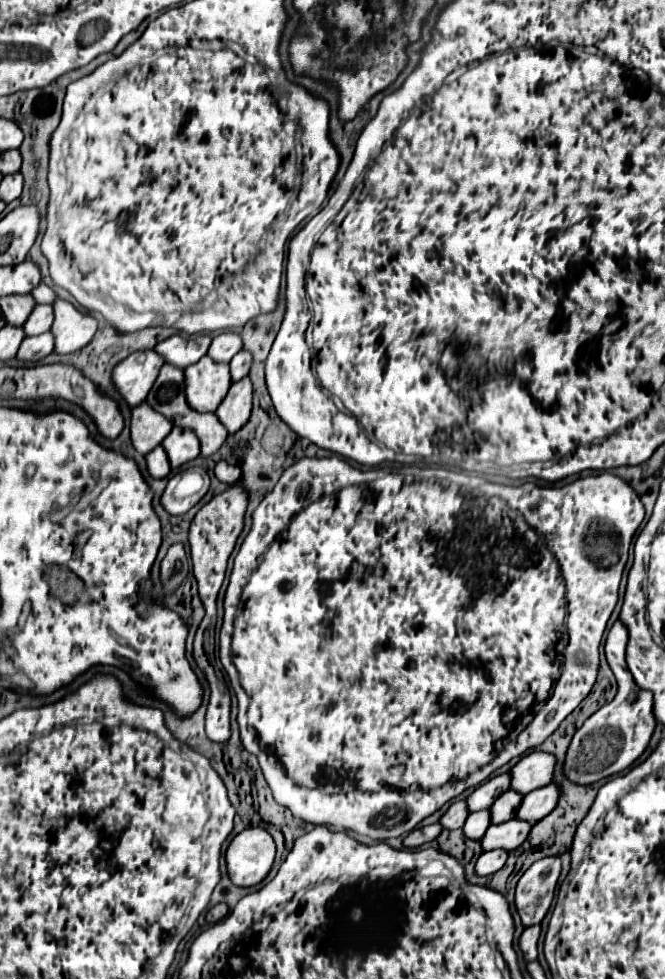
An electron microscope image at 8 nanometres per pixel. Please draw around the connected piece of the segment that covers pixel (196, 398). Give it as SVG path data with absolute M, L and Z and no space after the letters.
M204 355L198 363L186 367L186 397L190 407L200 413L216 411L230 385L228 363L216 363Z

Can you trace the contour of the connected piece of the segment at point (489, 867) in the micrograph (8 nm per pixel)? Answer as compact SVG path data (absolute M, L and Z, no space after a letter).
M504 849L486 851L476 861L476 873L478 875L494 875L496 871L500 871L500 867L504 867L506 859L508 859L508 851L504 851Z

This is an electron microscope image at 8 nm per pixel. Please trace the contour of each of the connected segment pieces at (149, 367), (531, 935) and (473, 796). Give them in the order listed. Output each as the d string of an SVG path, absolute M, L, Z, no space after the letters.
M152 349L136 351L128 359L116 365L112 375L114 383L132 407L140 405L146 399L162 365L164 365L164 359L160 359L160 355L156 355L156 351Z
M532 925L532 927L526 927L524 933L522 933L522 937L520 937L520 949L522 949L526 961L534 961L538 957L540 931L542 931L540 925Z
M502 773L496 775L492 779L488 779L486 783L482 783L480 787L476 787L470 795L468 795L468 809L470 811L480 811L480 809L488 809L502 793L506 793L510 789L510 773Z

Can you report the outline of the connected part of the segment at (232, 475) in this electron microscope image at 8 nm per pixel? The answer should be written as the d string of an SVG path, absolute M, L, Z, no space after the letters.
M218 461L214 473L226 485L232 485L232 483L236 483L240 479L240 467L238 465L232 465L228 461Z

